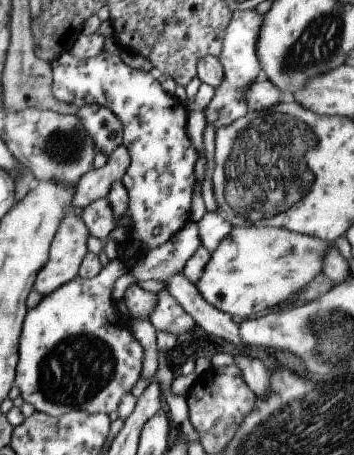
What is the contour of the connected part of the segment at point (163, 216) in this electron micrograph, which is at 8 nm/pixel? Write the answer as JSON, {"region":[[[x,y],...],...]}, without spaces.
{"region":[[[107,51],[83,60],[76,59],[70,52],[63,53],[50,65],[53,71],[53,96],[59,102],[75,104],[78,107],[89,104],[105,106],[123,124],[122,144],[127,147],[130,156],[129,168],[122,178],[129,197],[125,216],[132,221],[127,238],[121,243],[123,248],[129,245],[132,257],[139,258],[145,256],[149,250],[163,246],[190,221],[198,152],[192,148],[193,144],[187,134],[188,111],[185,103],[177,99],[174,94],[163,91],[154,72],[131,68],[120,57],[113,56]]]}

